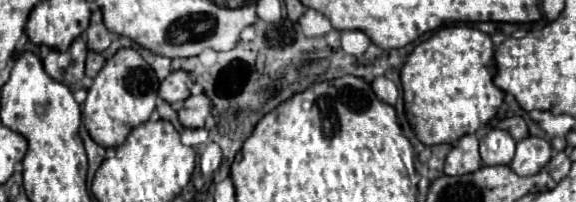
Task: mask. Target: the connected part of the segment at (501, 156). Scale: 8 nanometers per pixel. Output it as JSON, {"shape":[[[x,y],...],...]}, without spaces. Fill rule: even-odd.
{"shape":[[[491,128],[483,138],[479,146],[481,158],[487,166],[497,166],[497,164],[511,164],[515,156],[515,140],[507,130]]]}

